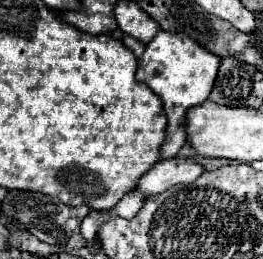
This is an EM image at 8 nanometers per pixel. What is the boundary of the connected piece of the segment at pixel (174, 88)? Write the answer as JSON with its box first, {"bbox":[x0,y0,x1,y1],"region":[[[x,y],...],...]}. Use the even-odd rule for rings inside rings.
{"bbox":[138,31,220,159],"region":[[[160,31],[148,45],[144,51],[144,57],[138,65],[138,81],[146,83],[164,103],[166,107],[166,115],[168,118],[166,141],[160,147],[160,159],[172,159],[177,155],[180,148],[186,142],[186,133],[184,125],[186,120],[186,109],[194,107],[194,105],[202,105],[212,87],[214,87],[214,79],[218,73],[218,65],[220,59],[214,57],[212,53],[208,53],[206,49],[202,49],[194,39],[182,35],[182,33],[166,33]],[[148,63],[156,65],[156,77],[146,77],[146,67]]]}

